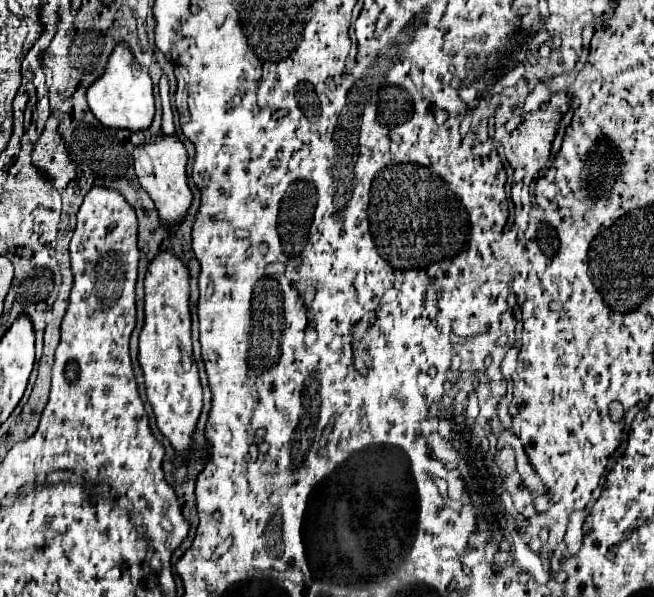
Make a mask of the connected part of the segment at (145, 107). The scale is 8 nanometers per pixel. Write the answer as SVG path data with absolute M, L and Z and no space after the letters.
M124 41L114 45L114 49L106 61L104 73L88 87L86 97L88 97L90 111L106 127L138 131L138 129L148 129L152 123L152 117L154 117L152 79L146 73L146 69L142 65L138 65L132 49Z

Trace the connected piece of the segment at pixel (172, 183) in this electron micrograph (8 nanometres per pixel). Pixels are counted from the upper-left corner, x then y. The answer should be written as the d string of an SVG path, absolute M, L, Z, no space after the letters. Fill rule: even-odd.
M160 133L160 135L156 135L154 141L150 141L146 145L138 145L134 149L134 169L136 169L138 181L148 191L162 221L170 227L184 217L186 209L192 203L192 193L190 193L190 187L186 181L186 163L188 163L188 155L186 155L184 143L176 135ZM140 147L144 147L142 153L140 153Z

